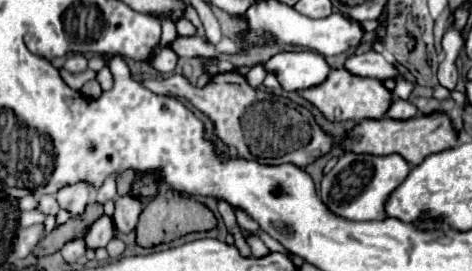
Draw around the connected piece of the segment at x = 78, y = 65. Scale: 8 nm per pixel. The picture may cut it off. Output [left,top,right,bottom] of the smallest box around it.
[63,55,87,73]

